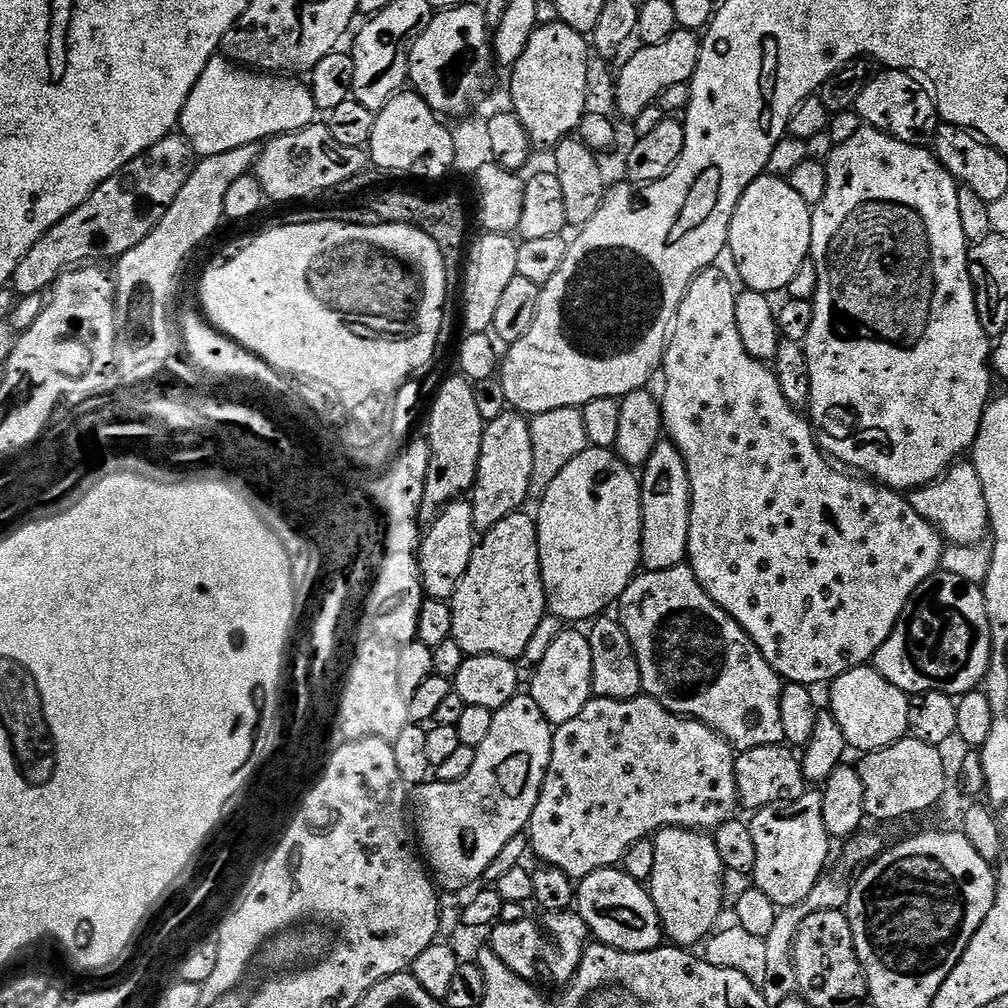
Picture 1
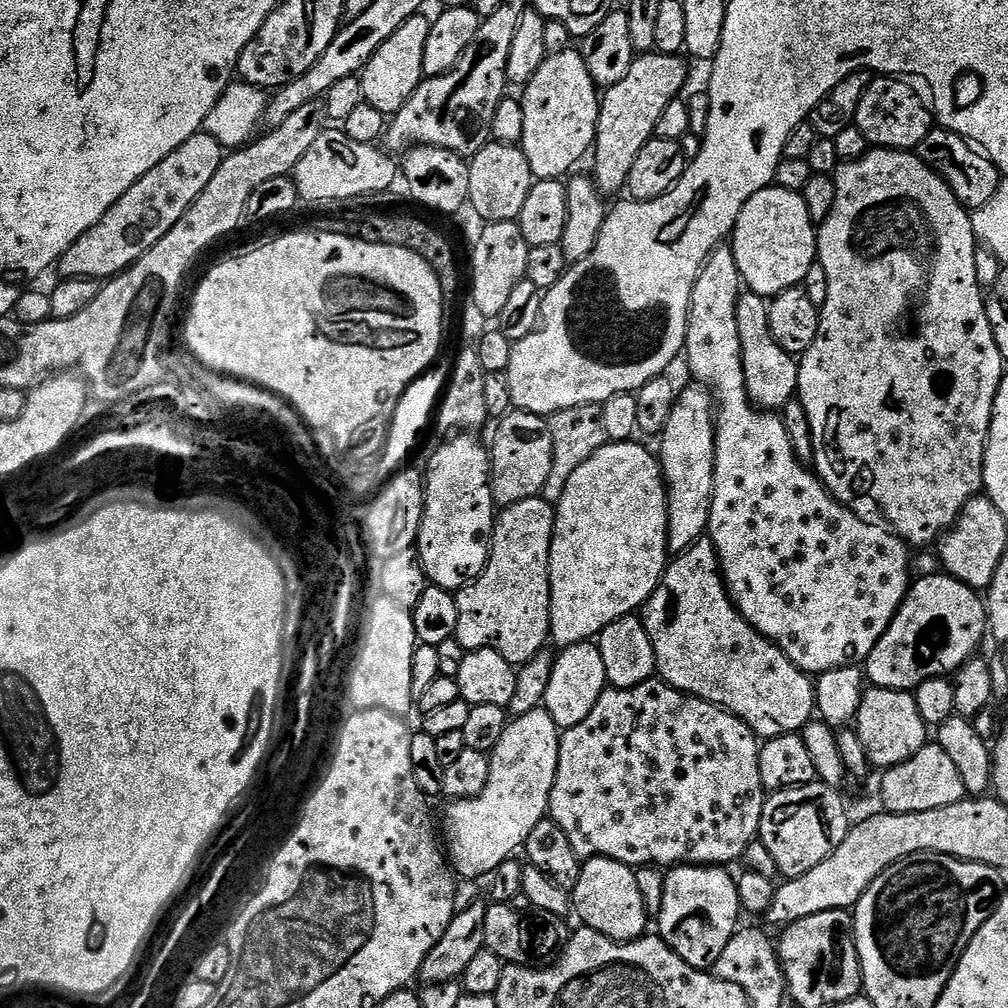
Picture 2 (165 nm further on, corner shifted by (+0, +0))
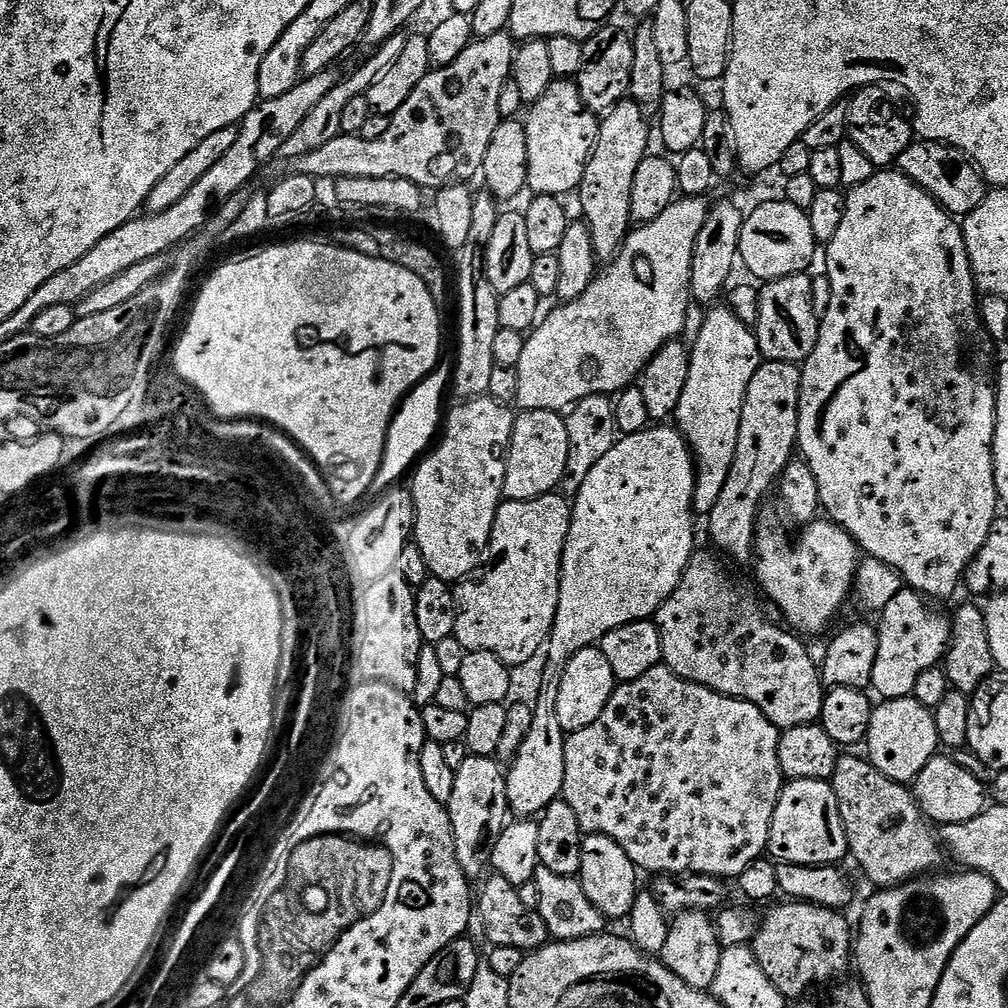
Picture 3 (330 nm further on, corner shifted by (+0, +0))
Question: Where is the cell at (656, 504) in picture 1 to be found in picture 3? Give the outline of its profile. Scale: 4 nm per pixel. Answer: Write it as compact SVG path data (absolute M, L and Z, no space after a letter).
M712 306L705 311L702 330L688 357L686 386L674 413L674 424L688 448L696 466L692 511L707 514L726 486L734 454L738 450L738 426L742 426L742 406L750 378L760 369L762 357L758 338L749 325L742 322L727 306Z

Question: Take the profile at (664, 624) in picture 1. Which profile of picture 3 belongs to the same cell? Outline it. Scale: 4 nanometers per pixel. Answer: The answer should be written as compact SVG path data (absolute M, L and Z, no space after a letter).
M693 551L692 560L682 574L682 582L678 582L674 594L666 598L654 617L654 623L660 630L663 667L669 668L683 680L758 706L758 710L770 718L775 728L783 730L817 723L822 714L826 689L821 669L813 660L809 645L787 627L779 623L771 624L760 613L755 598L720 565L719 555L711 556L708 552L700 551Z

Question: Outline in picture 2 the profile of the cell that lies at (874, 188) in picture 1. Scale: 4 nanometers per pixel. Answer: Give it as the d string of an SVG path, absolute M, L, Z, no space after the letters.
M873 147L862 158L841 163L834 173L834 179L836 182L834 210L830 210L830 214L825 218L824 223L819 225L818 235L816 237L818 263L822 266L822 270L826 270L826 302L823 308L820 309L818 334L814 338L814 342L803 352L798 360L800 366L798 399L801 406L806 410L806 418L810 418L810 430L814 438L814 471L816 475L824 481L825 488L837 498L843 497L843 492L848 492L851 488L856 492L865 492L865 494L884 511L885 518L889 520L887 523L890 525L891 531L895 532L905 544L911 546L913 549L920 548L923 544L935 545L940 537L955 524L956 517L960 515L960 511L962 511L975 496L981 495L984 487L984 448L988 445L990 422L992 421L992 411L994 410L994 398L998 394L998 386L1006 378L1006 372L1004 372L1006 361L1004 361L1002 354L998 350L998 342L994 342L994 330L990 330L990 318L988 317L986 296L978 282L978 273L974 270L974 258L976 257L978 241L972 229L972 217L969 209L958 202L958 198L952 193L950 186L945 180L943 180L933 168L921 162L919 156L908 150Z

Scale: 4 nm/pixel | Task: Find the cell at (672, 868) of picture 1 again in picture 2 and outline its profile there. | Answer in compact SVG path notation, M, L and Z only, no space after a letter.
M681 864L669 867L664 877L658 935L682 962L695 968L708 970L716 965L718 954L726 950L726 942L730 942L741 923L736 880L728 872L731 871L724 866Z

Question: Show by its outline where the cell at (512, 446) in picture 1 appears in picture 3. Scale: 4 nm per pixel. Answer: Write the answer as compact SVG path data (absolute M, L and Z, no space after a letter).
M521 411L512 422L512 437L506 453L504 500L533 500L555 493L566 474L567 426L558 412Z

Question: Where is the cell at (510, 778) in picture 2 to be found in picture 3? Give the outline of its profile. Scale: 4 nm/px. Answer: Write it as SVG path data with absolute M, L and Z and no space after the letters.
M649 426L643 432L635 432L629 436L621 435L615 441L613 447L606 454L602 455L602 458L598 459L597 464L590 470L590 474L586 476L586 480L571 501L572 525L568 531L564 553L560 559L560 597L558 598L558 610L556 611L556 621L552 627L552 635L548 637L546 645L548 665L544 668L544 681L540 684L540 693L537 694L536 704L534 703L534 707L532 708L530 732L526 734L522 746L516 751L516 757L512 759L510 767L506 772L508 807L517 817L535 817L537 814L543 812L546 806L550 806L550 802L561 799L564 790L564 775L566 774L564 741L566 734L562 730L562 726L558 726L558 686L560 685L560 676L566 670L570 657L578 654L578 650L599 645L600 639L610 630L618 630L618 626L626 626L630 622L638 622L639 620L652 620L656 615L656 611L666 602L666 598L670 598L670 594L674 594L678 582L682 582L682 574L686 570L686 566L691 562L693 551L697 547L696 528L692 525L692 519L694 519L692 494L693 486L696 484L696 466L692 458L692 451L690 451L687 442L684 441L683 436L680 435L675 427L664 427L668 426Z

